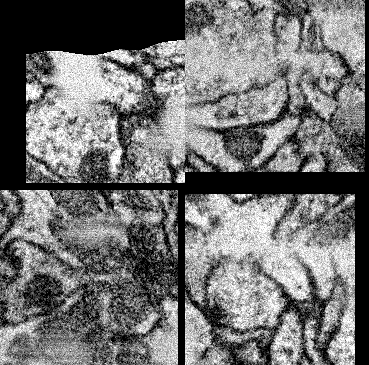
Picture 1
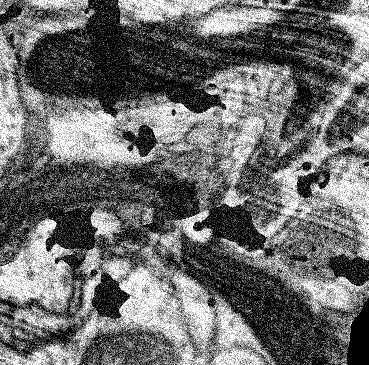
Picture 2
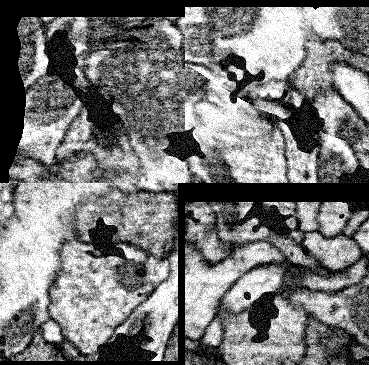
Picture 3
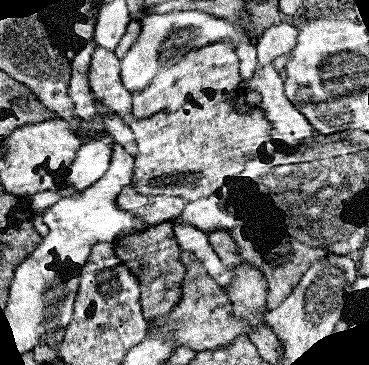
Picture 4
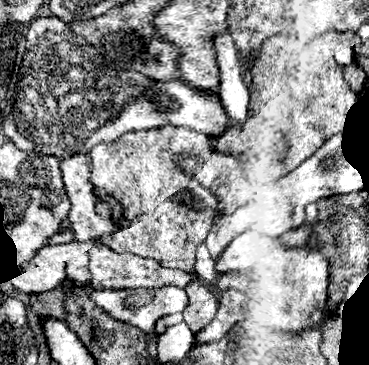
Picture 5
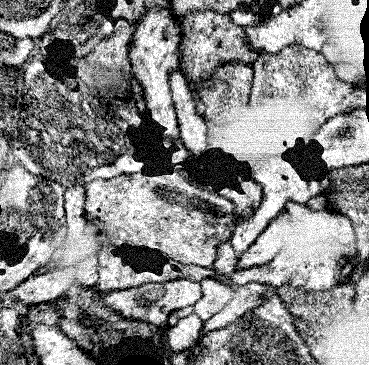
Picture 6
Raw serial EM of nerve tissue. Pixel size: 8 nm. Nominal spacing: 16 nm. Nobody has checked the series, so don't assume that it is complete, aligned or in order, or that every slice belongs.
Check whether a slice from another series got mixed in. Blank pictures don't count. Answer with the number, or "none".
2

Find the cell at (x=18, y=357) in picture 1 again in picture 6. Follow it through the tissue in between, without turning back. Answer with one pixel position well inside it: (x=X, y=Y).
(x=69, y=132)

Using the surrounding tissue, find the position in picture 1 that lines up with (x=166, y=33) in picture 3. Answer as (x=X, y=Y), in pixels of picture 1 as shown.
(x=145, y=319)

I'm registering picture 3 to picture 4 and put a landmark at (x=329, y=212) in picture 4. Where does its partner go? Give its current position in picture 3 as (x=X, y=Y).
(x=131, y=78)

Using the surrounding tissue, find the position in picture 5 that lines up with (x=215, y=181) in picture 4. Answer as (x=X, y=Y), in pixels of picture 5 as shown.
(x=161, y=139)

